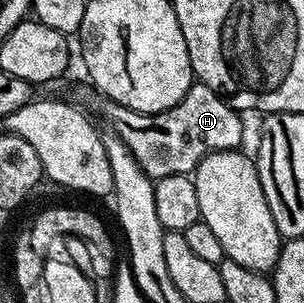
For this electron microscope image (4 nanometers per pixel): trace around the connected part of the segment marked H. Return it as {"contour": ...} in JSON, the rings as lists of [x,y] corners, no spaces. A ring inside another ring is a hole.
{"contour":[[[196,81],[173,108],[146,114],[125,108],[110,100],[100,101],[99,114],[108,122],[110,133],[116,134],[133,152],[137,164],[154,180],[165,176],[191,174],[197,164],[212,150],[239,150],[243,142],[240,111],[234,110],[222,96],[204,82]]]}

